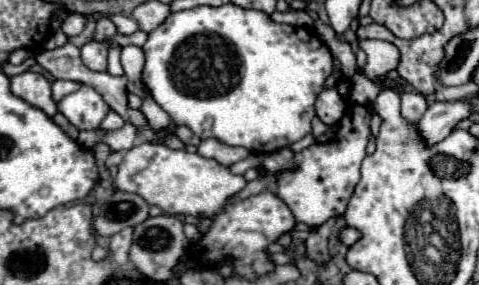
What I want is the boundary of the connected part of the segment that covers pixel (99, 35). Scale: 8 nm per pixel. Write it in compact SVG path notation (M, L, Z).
M107 18L99 20L99 22L97 22L97 26L95 26L93 40L103 42L103 40L107 40L107 38L111 38L111 36L115 36L115 26L113 26L113 22L111 22L111 20L107 20Z

